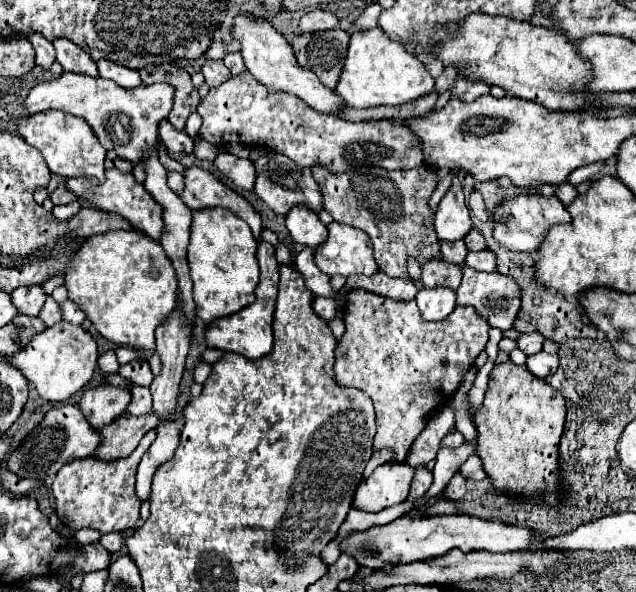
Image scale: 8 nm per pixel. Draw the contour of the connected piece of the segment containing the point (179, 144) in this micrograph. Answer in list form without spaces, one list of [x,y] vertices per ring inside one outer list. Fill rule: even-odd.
[[[163,119],[159,123],[159,137],[163,141],[163,145],[167,147],[169,155],[177,155],[177,153],[193,153],[193,139],[183,133],[177,131],[167,119]]]

